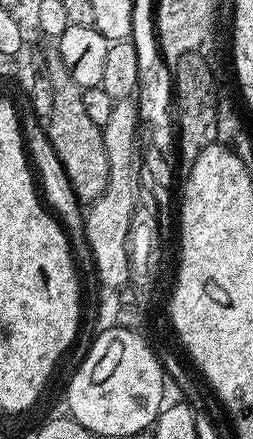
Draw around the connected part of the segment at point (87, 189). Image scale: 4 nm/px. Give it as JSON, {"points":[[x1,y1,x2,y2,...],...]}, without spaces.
{"points":[[51,50,46,54,43,74,50,79,49,100,52,103,52,109,47,119,47,131,51,146,78,200,82,202,98,200,103,190,107,190,107,178,109,177,105,133,99,126,95,126,95,122,91,122,87,109,83,106,85,89,75,82,57,50]]}

